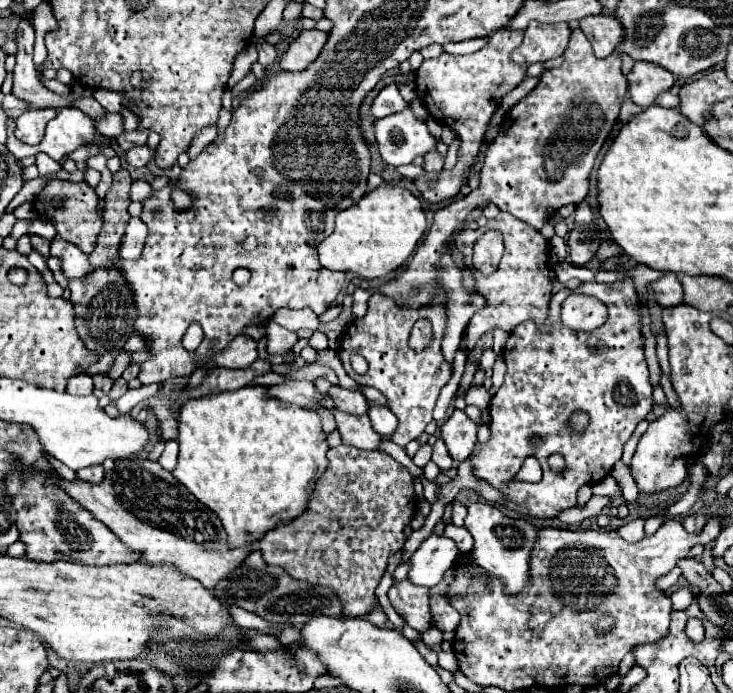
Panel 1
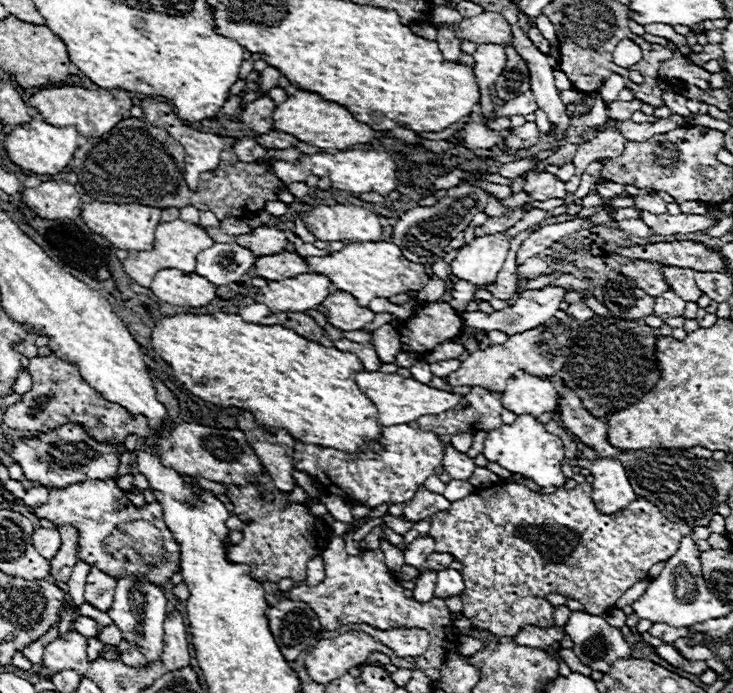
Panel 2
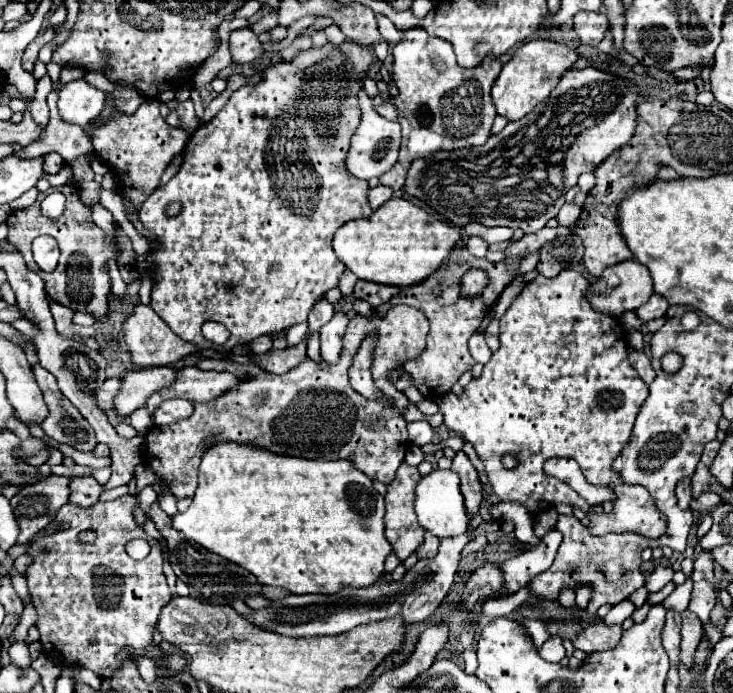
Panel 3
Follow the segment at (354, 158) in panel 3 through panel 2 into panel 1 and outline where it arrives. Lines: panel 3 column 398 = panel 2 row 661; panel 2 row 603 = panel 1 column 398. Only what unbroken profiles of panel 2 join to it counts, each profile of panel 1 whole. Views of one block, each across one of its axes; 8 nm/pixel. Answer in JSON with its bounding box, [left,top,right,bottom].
[374,110,438,166]

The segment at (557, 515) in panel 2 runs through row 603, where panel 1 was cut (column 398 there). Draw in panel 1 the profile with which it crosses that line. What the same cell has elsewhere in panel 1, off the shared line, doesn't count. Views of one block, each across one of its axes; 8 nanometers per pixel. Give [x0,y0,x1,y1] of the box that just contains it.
[264,444,434,632]

